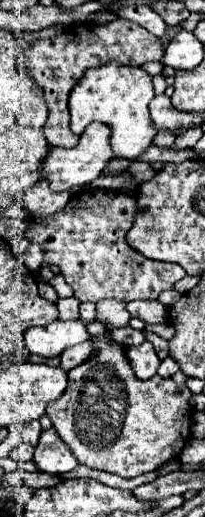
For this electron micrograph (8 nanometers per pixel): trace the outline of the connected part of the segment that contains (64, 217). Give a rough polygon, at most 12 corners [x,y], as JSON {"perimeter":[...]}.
{"perimeter":[[82,189],[22,231],[74,297],[158,299],[186,271],[128,247],[136,197]]}

